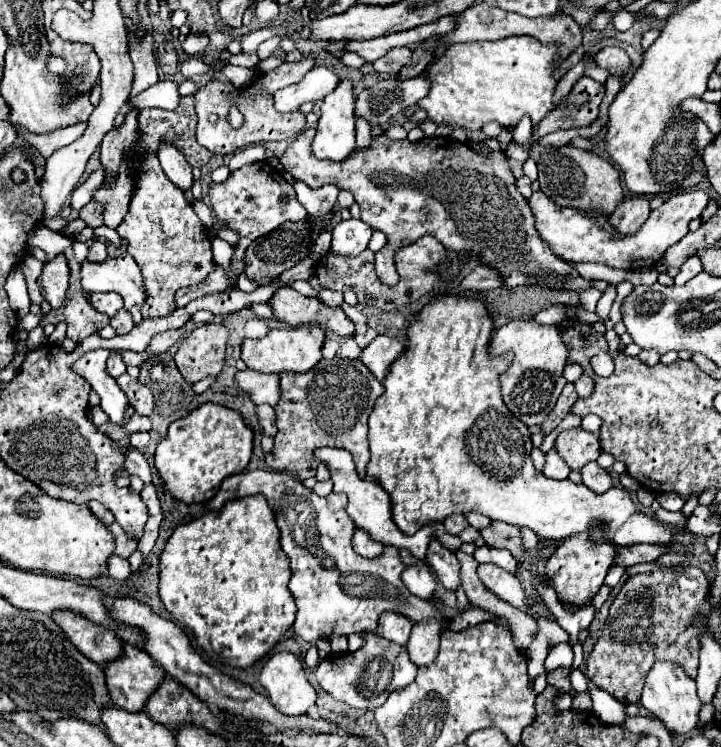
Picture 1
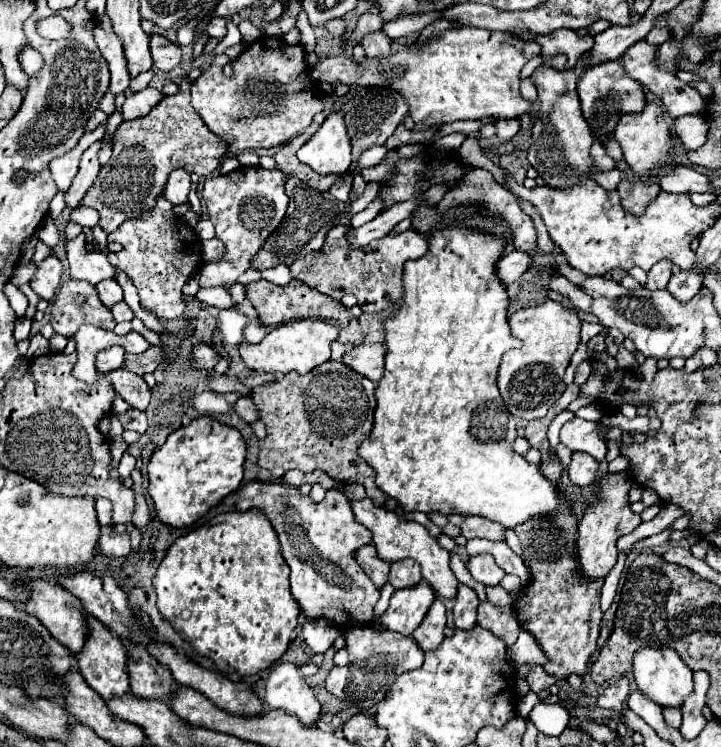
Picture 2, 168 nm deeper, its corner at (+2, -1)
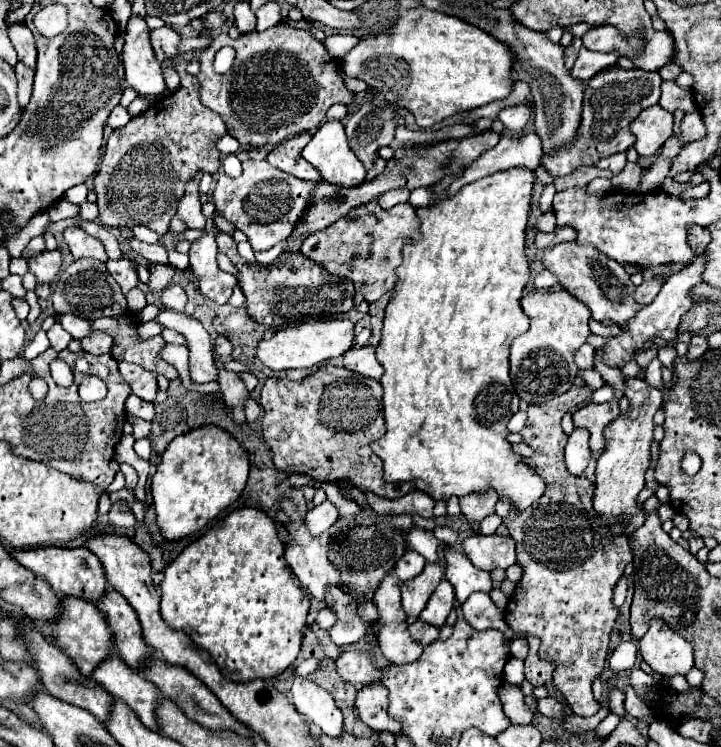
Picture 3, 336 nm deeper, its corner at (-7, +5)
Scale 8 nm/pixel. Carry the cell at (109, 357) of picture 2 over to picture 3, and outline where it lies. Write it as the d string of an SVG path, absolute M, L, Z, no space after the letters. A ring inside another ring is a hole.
M94 332L92 336L80 340L82 348L90 354L110 354L112 352L112 336L104 332Z

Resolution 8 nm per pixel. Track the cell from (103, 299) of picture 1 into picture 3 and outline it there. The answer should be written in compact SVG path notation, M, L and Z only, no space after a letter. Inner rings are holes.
M120 258L120 260L108 260L106 262L108 272L114 276L114 280L120 284L122 292L130 292L132 288L138 286L138 276L136 276L136 268L128 258Z

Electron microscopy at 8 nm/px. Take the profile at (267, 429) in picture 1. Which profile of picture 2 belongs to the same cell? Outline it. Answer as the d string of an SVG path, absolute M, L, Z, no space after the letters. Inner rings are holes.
M241 396L237 402L235 402L235 412L239 414L239 418L243 418L245 422L255 422L259 420L259 414L255 412L255 404L249 396Z

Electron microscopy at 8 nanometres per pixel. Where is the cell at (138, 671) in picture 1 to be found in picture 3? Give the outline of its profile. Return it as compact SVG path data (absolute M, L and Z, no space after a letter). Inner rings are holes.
M64 598L64 608L60 608L60 620L52 624L52 634L56 636L56 644L74 660L74 664L80 668L84 676L92 676L96 666L110 658L112 654L118 654L114 634L106 622L106 616L96 608L94 602L86 602L80 598Z

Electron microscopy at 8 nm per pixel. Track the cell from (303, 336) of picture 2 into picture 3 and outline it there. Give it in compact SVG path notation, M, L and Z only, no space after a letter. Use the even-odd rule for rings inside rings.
M308 320L278 330L272 338L262 338L256 346L256 358L272 370L312 368L318 362L338 358L354 342L354 324L350 320Z

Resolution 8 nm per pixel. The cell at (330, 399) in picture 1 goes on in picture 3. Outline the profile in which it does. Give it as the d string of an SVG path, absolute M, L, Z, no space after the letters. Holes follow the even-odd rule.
M324 366L316 374L292 382L288 378L268 378L260 390L260 404L264 408L262 416L262 434L266 444L272 450L272 462L280 472L300 472L320 482L338 482L348 480L360 490L372 490L374 494L394 500L408 494L414 484L394 482L388 484L382 480L382 462L370 450L370 442L386 434L384 410L382 410L382 386L378 380L366 378L362 374L350 372L340 366Z

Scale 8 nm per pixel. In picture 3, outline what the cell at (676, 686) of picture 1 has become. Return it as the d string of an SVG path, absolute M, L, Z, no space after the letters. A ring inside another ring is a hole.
M652 620L650 630L638 644L644 662L660 676L686 676L694 668L694 652L690 642L672 632L662 620Z

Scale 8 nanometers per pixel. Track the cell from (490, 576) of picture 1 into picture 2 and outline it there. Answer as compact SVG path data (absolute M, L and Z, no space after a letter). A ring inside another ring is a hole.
M477 554L471 556L467 562L467 570L471 572L471 576L485 584L485 586L497 586L501 582L501 578L505 576L505 572L495 564L491 554Z

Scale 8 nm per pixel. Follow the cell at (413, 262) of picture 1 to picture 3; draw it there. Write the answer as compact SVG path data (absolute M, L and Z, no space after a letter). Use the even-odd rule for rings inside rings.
M372 200L368 204L352 208L344 218L336 220L326 230L308 236L300 246L300 254L324 266L328 274L352 280L356 292L364 294L364 300L372 304L380 296L394 290L398 280L396 268L402 262L406 240L420 240L420 220L416 216L416 210L408 202L398 204L390 210L382 210L376 200Z

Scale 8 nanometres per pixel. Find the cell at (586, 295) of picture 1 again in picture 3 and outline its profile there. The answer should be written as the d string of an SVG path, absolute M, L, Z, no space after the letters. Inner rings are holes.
M542 270L536 278L534 278L534 286L536 288L552 288L558 284L558 276L550 270Z

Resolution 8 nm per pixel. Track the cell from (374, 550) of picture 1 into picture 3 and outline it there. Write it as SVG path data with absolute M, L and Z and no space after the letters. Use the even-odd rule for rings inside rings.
M388 572L382 578L374 602L380 612L378 644L384 658L392 664L408 664L420 658L422 646L414 642L406 630L406 614L400 604L400 582L394 572Z

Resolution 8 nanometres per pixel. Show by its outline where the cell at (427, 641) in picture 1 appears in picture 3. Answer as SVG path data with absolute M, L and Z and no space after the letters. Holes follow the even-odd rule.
M442 580L438 584L438 588L434 590L434 594L430 596L426 608L420 614L422 622L428 622L430 626L436 626L436 628L444 626L448 614L452 612L452 602L454 602L452 584L448 584L446 580Z

